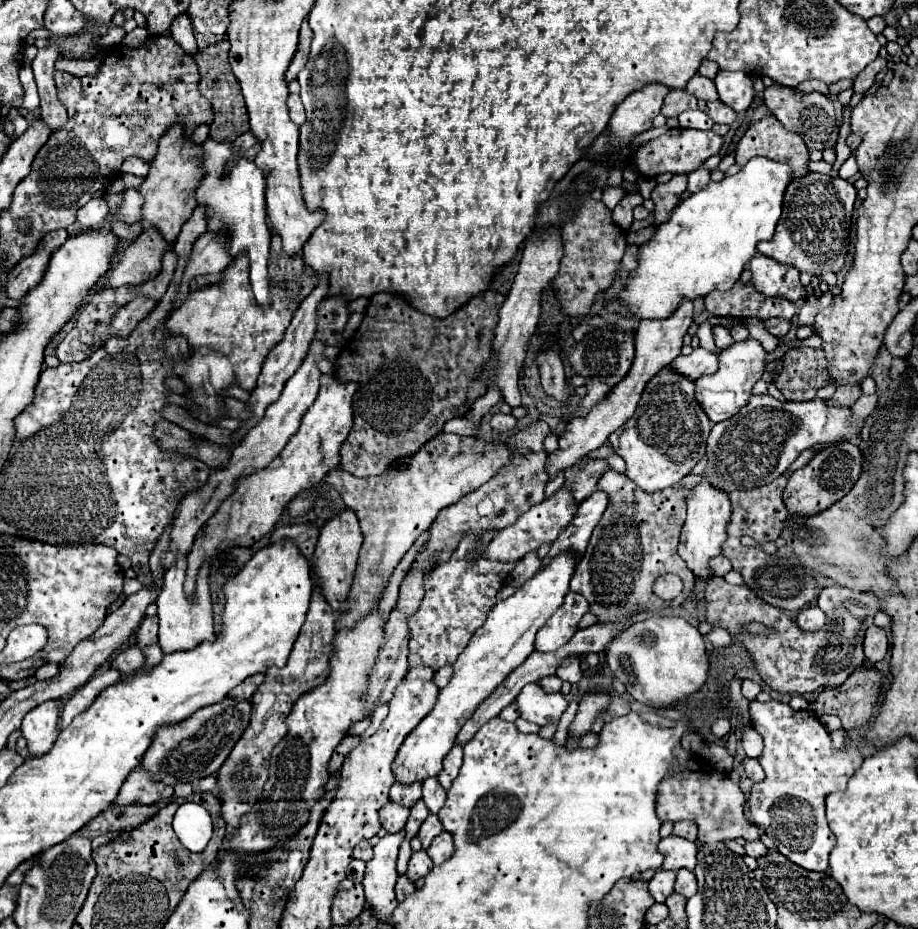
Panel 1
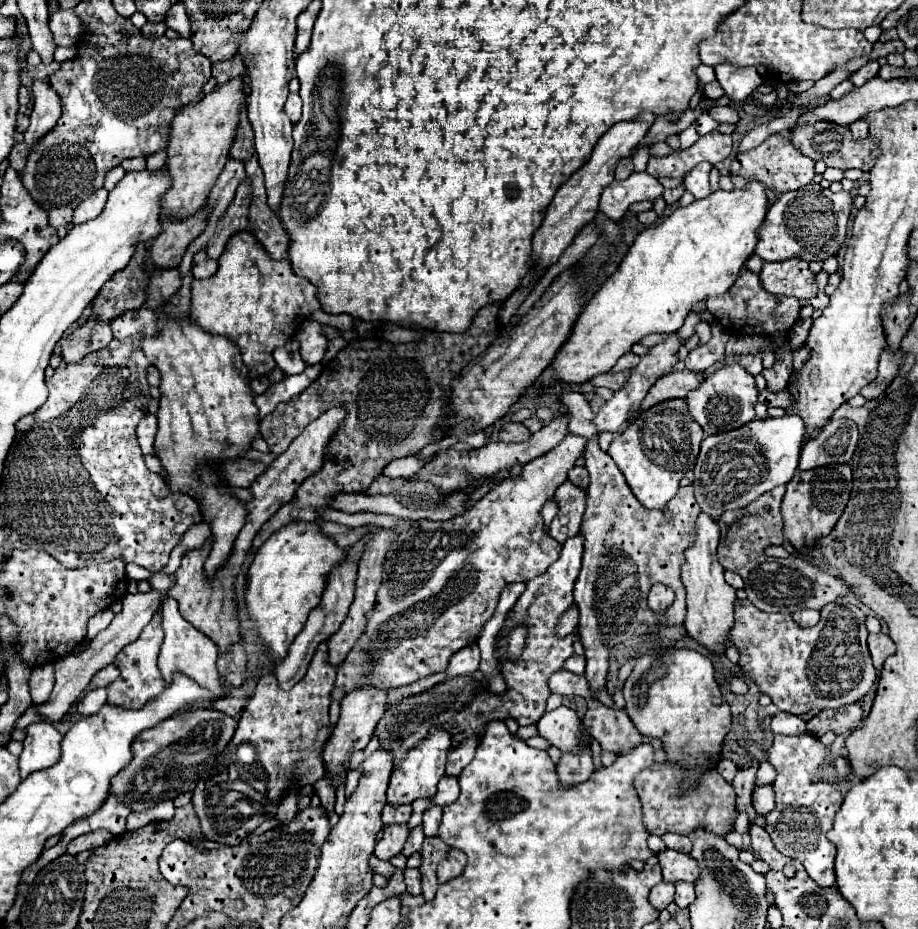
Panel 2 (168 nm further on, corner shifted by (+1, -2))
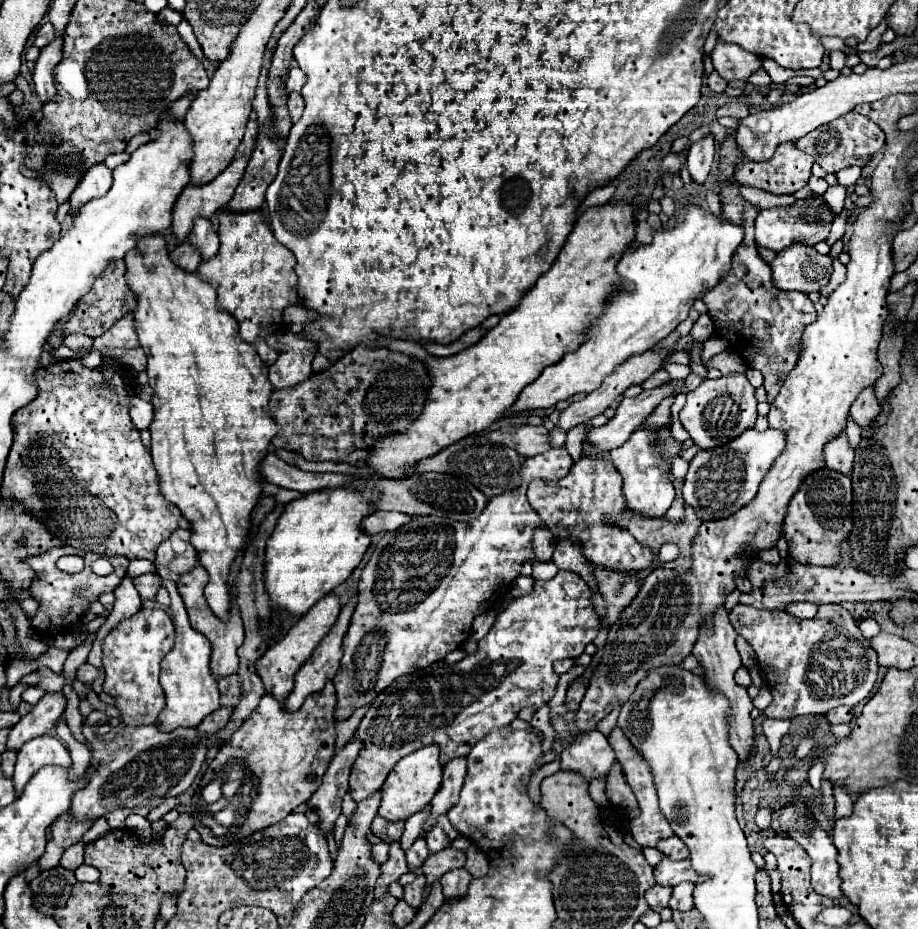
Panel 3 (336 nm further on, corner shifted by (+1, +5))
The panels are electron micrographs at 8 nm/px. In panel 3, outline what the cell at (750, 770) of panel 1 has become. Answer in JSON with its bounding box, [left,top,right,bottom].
[756,807,774,829]

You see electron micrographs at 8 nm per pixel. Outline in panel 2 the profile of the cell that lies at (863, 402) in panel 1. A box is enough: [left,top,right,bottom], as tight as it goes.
[800,418,858,470]

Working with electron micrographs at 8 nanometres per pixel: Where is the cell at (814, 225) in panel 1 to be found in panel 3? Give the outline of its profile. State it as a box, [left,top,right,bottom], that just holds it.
[756,193,836,251]

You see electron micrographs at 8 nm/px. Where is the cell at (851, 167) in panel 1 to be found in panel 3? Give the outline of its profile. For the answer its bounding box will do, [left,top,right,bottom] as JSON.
[836,167,862,187]

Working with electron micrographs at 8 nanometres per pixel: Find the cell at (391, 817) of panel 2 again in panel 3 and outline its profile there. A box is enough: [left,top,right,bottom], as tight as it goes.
[372,815,404,841]

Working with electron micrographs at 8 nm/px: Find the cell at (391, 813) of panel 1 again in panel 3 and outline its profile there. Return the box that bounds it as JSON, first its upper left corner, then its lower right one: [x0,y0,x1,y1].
[376,841,408,897]

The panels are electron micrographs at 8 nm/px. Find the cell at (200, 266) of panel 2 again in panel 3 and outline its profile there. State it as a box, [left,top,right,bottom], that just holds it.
[190,221,218,261]

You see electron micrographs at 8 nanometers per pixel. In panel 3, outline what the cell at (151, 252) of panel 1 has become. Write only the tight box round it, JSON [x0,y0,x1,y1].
[172,113,258,243]

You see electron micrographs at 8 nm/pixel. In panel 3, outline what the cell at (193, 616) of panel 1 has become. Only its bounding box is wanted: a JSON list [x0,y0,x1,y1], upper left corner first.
[158,581,220,729]

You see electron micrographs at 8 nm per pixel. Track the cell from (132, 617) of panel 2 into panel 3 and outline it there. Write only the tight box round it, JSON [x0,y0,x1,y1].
[8,691,66,751]

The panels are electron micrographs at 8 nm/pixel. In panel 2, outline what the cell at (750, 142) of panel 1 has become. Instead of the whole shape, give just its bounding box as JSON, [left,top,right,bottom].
[730,134,814,194]

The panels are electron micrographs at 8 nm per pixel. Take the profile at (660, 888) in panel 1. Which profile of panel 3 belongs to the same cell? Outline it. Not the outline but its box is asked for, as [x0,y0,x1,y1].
[646,885,672,913]

